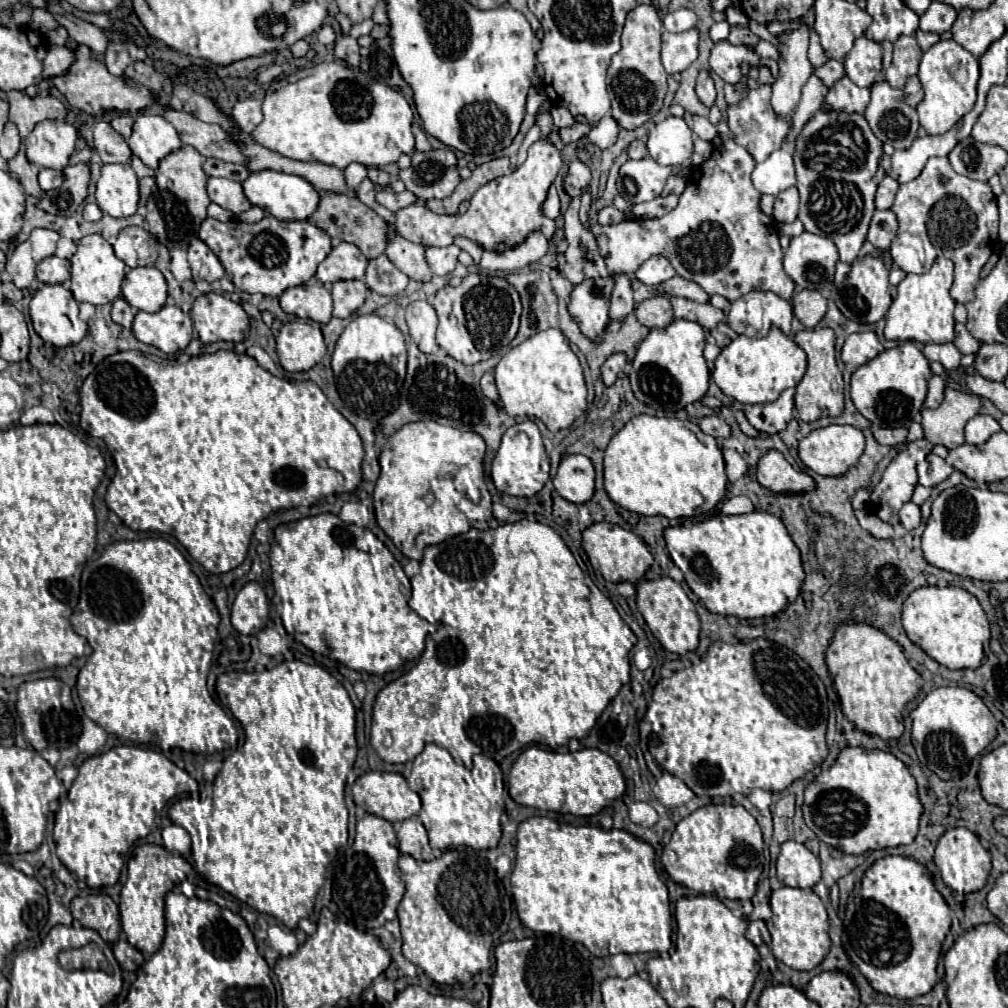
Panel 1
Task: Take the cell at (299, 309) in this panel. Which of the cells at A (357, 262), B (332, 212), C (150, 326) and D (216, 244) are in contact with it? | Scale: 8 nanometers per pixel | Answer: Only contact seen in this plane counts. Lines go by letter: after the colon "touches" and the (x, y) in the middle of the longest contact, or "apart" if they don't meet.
A: touches (322, 284)
B: apart
C: apart
D: touches (293, 286)

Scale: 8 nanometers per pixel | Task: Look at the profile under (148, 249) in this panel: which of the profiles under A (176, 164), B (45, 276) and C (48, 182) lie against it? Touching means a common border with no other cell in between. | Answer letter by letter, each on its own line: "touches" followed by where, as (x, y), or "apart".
A: touches (151, 233)
B: apart
C: apart

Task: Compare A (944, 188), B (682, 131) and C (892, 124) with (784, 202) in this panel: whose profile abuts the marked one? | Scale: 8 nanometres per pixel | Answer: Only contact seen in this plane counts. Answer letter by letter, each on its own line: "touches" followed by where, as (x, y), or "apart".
A: apart
B: apart
C: apart

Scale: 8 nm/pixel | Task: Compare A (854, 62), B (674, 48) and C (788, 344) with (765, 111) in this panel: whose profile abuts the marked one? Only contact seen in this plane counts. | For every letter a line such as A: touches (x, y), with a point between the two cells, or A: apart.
A: apart
B: apart
C: apart

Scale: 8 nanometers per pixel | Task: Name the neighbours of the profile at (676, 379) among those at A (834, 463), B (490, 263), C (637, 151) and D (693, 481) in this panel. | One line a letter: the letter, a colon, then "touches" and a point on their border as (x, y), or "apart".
A: apart
B: apart
C: apart
D: touches (667, 415)

